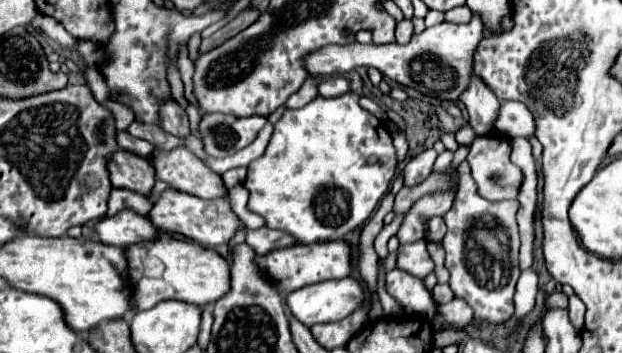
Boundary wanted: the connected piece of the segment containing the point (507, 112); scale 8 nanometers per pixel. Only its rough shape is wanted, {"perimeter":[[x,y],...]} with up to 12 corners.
{"perimeter":[[501,102],[495,130],[533,136],[535,118],[519,102]]}

